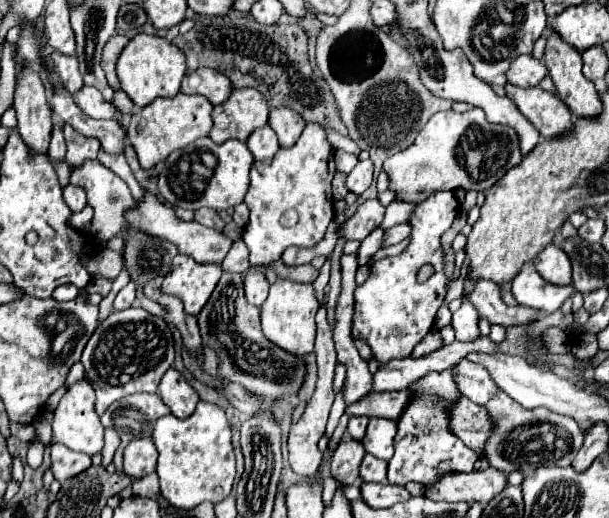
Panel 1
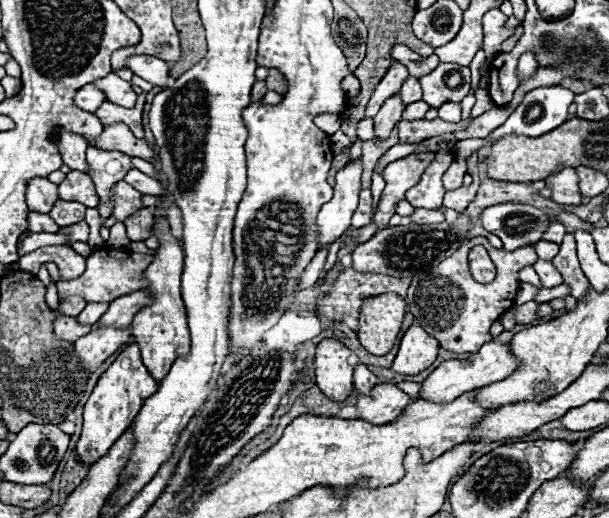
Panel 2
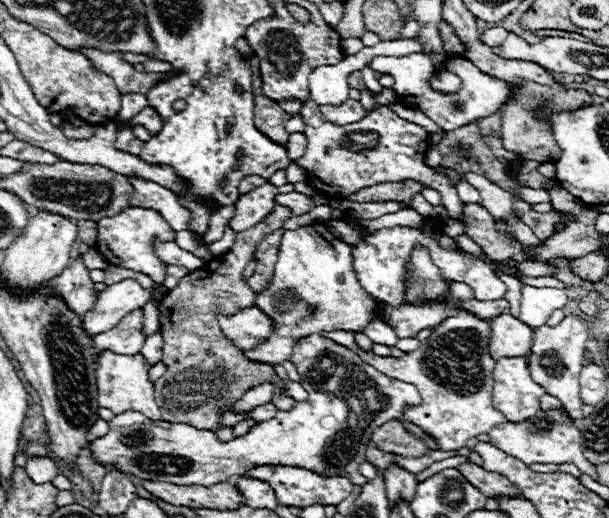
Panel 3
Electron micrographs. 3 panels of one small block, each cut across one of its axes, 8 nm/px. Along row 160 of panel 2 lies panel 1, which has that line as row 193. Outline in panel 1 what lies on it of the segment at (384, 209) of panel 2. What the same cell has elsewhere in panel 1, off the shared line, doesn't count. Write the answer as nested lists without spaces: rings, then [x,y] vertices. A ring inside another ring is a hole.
[[[472,108],[472,110],[462,112],[462,114],[458,114],[454,110],[434,114],[428,120],[428,124],[420,130],[416,142],[410,148],[390,156],[384,162],[383,170],[390,178],[390,190],[396,194],[396,200],[418,204],[418,202],[426,200],[434,190],[454,190],[454,188],[460,186],[464,190],[484,192],[494,182],[498,182],[502,174],[506,174],[514,166],[518,166],[520,160],[522,160],[522,154],[518,150],[518,136],[514,134],[514,130],[510,130],[506,126],[494,126],[494,124],[486,122],[482,110]]]

